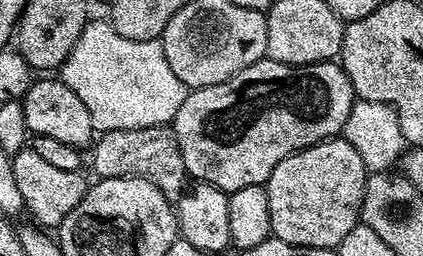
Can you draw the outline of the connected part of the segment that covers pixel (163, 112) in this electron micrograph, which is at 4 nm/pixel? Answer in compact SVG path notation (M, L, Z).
M90 19L83 34L79 34L79 42L61 63L59 78L87 106L98 133L172 125L187 95L185 84L175 78L175 70L171 70L167 54L163 54L160 39L123 38L108 19Z

